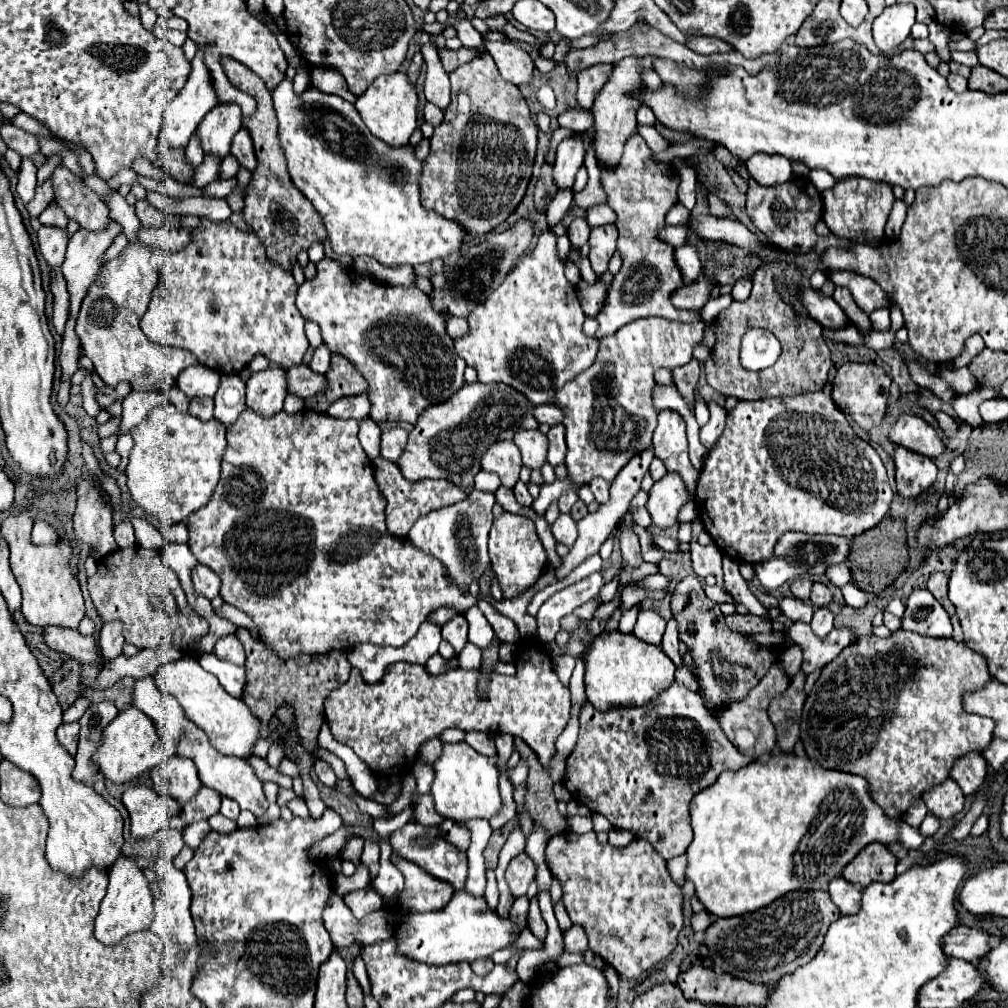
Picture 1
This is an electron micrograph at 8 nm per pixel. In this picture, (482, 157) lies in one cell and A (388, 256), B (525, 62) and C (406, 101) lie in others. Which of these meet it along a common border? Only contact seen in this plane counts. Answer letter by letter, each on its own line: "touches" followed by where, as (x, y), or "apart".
A: touches (433, 209)
B: touches (499, 72)
C: apart

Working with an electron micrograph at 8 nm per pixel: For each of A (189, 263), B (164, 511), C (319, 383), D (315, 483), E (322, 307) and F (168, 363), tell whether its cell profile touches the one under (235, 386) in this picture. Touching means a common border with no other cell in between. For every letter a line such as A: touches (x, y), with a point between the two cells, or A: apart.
A: touches (229, 374)
B: touches (220, 421)
C: apart
D: touches (237, 417)
E: apart
F: apart

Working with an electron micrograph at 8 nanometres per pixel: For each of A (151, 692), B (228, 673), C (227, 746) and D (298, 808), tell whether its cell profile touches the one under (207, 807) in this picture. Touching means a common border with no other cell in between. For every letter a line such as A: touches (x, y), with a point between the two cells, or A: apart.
A: touches (213, 789)
B: apart
C: apart
D: apart

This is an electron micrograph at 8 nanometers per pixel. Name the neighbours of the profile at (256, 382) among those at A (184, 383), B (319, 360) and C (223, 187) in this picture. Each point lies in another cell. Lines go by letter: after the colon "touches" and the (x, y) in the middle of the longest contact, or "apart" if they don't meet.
A: apart
B: apart
C: apart

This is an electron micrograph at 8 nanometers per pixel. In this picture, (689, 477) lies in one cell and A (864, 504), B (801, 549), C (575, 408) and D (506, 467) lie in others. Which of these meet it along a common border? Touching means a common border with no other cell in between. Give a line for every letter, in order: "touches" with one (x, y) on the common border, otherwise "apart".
A: touches (697, 483)
B: apart
C: touches (654, 429)
D: apart

